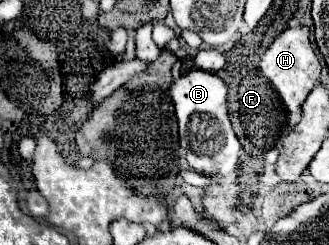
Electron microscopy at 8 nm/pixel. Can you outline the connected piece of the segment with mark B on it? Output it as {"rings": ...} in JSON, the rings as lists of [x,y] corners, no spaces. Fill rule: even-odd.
{"rings":[[[192,70],[184,74],[182,78],[174,80],[170,84],[170,98],[176,104],[176,118],[180,126],[180,146],[186,152],[186,160],[190,168],[196,172],[212,172],[212,160],[214,168],[222,168],[222,176],[232,176],[240,164],[242,144],[236,138],[228,108],[226,108],[226,84],[220,76],[204,70]]]}

